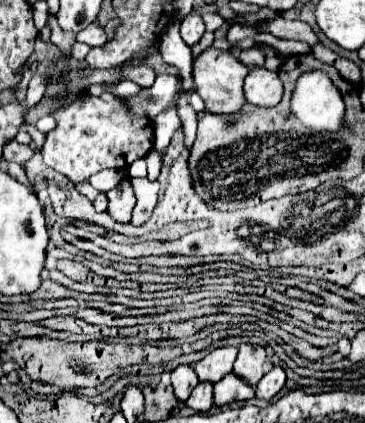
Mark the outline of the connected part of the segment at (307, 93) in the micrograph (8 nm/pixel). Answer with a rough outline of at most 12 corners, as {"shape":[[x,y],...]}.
{"shape":[[325,72],[299,78],[291,110],[337,132],[345,104]]}

